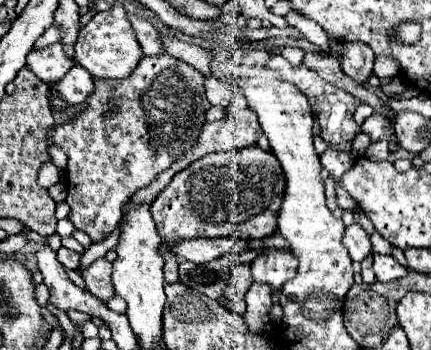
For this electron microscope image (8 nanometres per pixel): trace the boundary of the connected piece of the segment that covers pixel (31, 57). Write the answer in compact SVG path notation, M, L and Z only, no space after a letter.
M60 43L48 45L44 49L32 49L26 59L26 67L32 73L36 73L36 77L42 79L44 83L60 79L60 75L66 75L72 65L74 61L64 55Z

